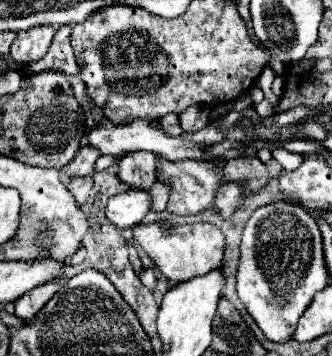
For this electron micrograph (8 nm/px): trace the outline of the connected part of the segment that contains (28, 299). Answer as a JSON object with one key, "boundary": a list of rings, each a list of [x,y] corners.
{"boundary":[[[50,281],[50,283],[44,283],[44,285],[38,285],[38,287],[30,289],[30,293],[24,293],[16,301],[16,315],[24,321],[32,319],[58,289],[60,289],[58,281]]]}

